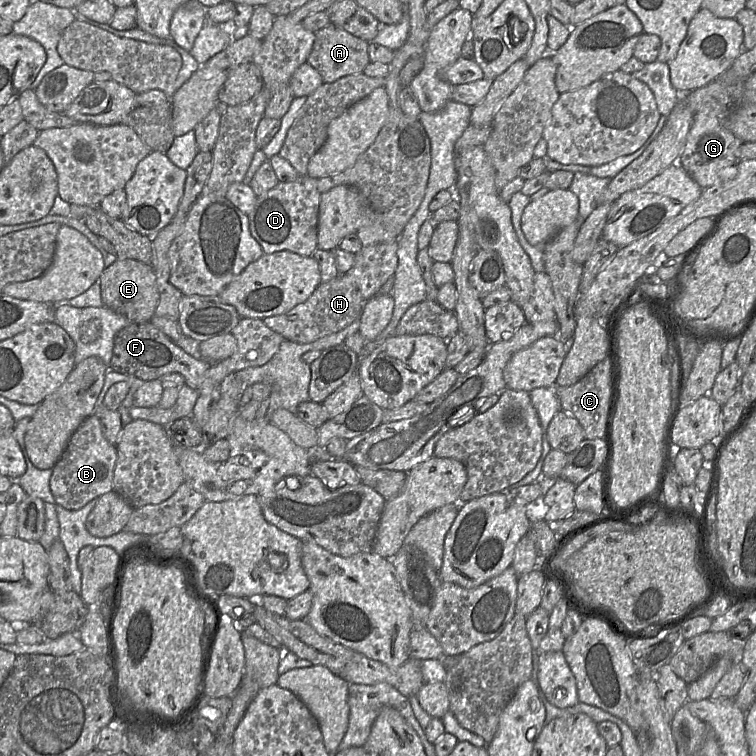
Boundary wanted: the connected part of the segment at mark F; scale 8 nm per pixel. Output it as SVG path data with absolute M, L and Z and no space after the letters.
M150 321L132 323L121 329L114 339L113 355L109 369L124 375L132 375L144 381L160 379L162 376L179 373L185 378L185 385L199 389L211 363L197 359L181 349L164 332Z

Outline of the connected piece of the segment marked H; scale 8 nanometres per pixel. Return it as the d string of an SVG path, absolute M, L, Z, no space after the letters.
M339 274L336 278L321 282L310 297L286 313L263 319L271 330L291 342L307 344L337 333L359 319L366 301L350 274Z

